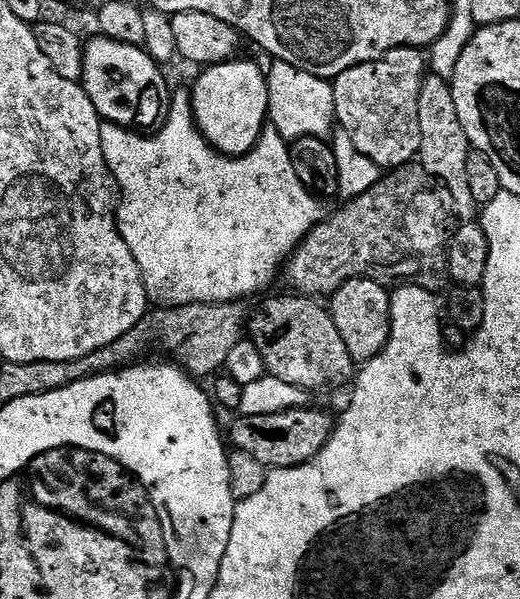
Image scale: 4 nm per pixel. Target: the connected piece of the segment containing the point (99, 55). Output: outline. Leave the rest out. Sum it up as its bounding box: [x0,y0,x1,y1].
[82,34,170,130]

